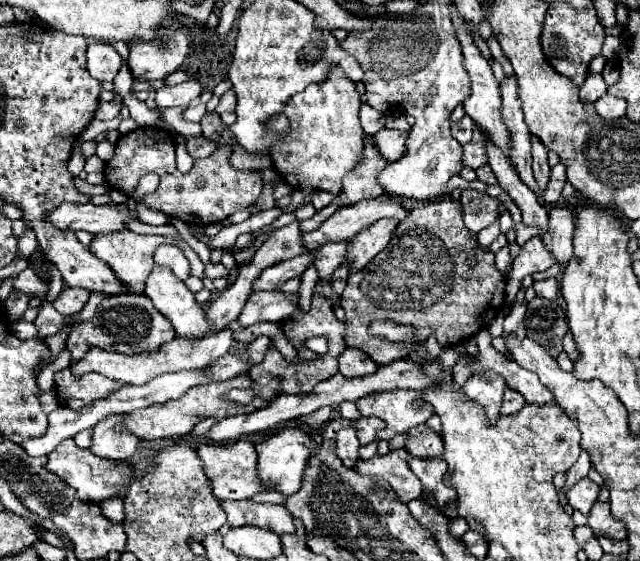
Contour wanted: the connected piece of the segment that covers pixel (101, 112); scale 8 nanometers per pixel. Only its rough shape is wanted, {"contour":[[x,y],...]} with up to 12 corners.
{"contour":[[100,102],[95,118],[112,120],[120,113],[122,103]]}

